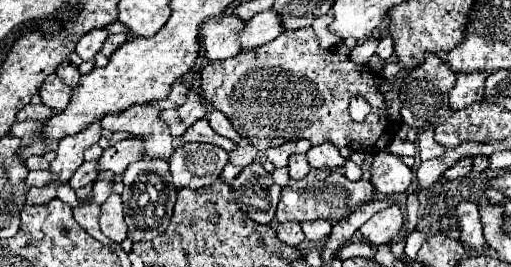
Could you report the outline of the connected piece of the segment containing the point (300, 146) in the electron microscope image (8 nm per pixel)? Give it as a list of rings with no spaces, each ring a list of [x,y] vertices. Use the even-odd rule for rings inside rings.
[[[297,139],[297,141],[289,141],[289,143],[285,143],[285,145],[267,149],[265,155],[267,155],[267,159],[269,159],[275,167],[285,167],[291,155],[295,155],[295,153],[307,153],[309,147],[311,147],[309,141],[305,141],[305,139]]]

